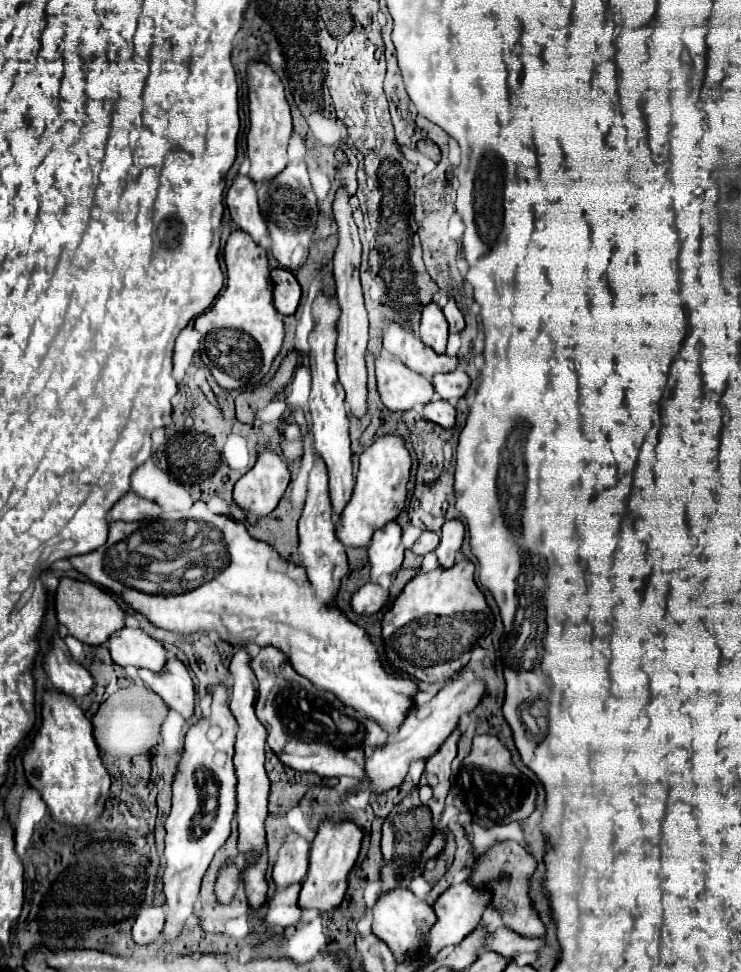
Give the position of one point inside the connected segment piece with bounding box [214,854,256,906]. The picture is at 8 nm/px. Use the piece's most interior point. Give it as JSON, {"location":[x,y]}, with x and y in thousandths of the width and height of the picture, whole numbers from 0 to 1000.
{"location":[312,899]}

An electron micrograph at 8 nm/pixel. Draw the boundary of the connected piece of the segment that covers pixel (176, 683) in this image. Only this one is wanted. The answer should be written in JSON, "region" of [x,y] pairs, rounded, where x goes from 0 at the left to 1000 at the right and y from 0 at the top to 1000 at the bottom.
{"region":[[[238,675],[227,677],[219,691],[186,689],[186,695],[224,722],[227,728],[238,730],[248,741],[262,737],[262,704],[256,691]]]}

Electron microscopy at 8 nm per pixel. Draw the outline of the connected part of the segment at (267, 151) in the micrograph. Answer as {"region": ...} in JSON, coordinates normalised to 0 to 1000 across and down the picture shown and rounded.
{"region":[[[356,64],[335,68],[335,113],[337,113],[337,136],[335,136],[335,165],[337,185],[362,187],[386,173],[389,167],[389,144],[394,140],[391,111],[383,101],[383,88],[367,70]]]}

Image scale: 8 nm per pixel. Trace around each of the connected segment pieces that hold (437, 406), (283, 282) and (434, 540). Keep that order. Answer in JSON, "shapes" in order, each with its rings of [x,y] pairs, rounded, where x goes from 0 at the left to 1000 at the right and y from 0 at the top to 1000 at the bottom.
{"shapes":[[[[586,409],[583,414],[570,418],[570,428],[596,440],[610,440],[613,438],[613,430],[615,430],[615,422],[607,414],[596,412],[596,409]]],[[[367,278],[364,280],[367,290],[370,290],[370,315],[378,323],[391,325],[399,321],[402,311],[405,311],[405,292],[399,288],[399,284],[389,278]]],[[[572,547],[572,549],[561,556],[561,560],[556,562],[556,568],[572,572],[575,568],[583,568],[588,562],[591,562],[591,549],[586,549],[586,547]]]]}

